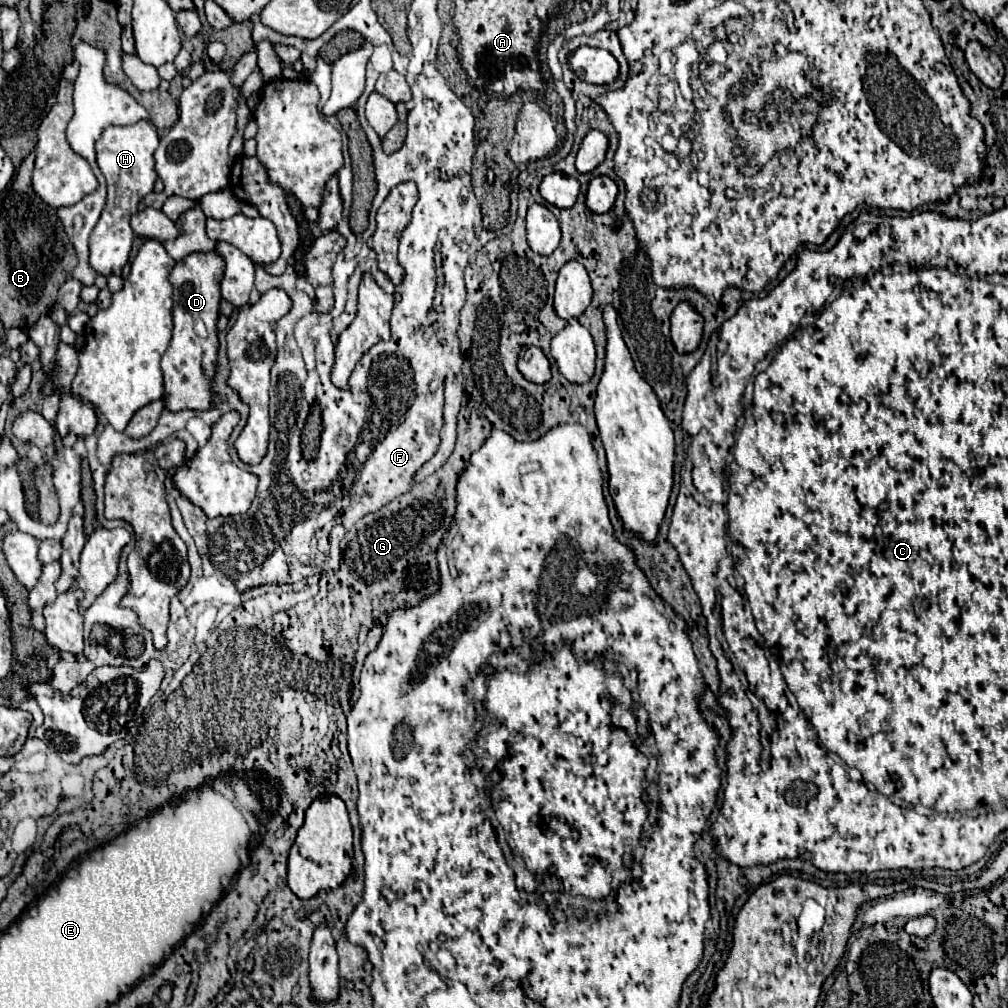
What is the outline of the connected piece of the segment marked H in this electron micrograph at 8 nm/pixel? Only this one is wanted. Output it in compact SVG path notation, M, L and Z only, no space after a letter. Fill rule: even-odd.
M137 122L137 124L131 124L131 126L109 126L101 138L97 140L95 148L97 148L97 164L107 180L107 206L97 222L97 226L93 228L93 234L91 234L91 240L89 240L89 250L91 250L91 266L103 274L103 276L109 276L111 272L113 274L121 274L123 266L127 264L129 260L129 252L131 252L131 244L133 244L133 228L129 224L129 218L133 212L137 212L137 206L139 202L153 190L153 184L157 180L157 172L155 172L155 162L153 162L153 152L157 150L157 144L159 144L159 138L157 138L157 130L151 122Z

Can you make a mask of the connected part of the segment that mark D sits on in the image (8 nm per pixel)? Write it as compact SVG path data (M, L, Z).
M217 250L185 256L175 264L169 280L173 286L173 338L161 358L165 378L163 404L167 410L211 410L215 406L213 378L217 372L217 318L221 304L221 274L225 260Z

